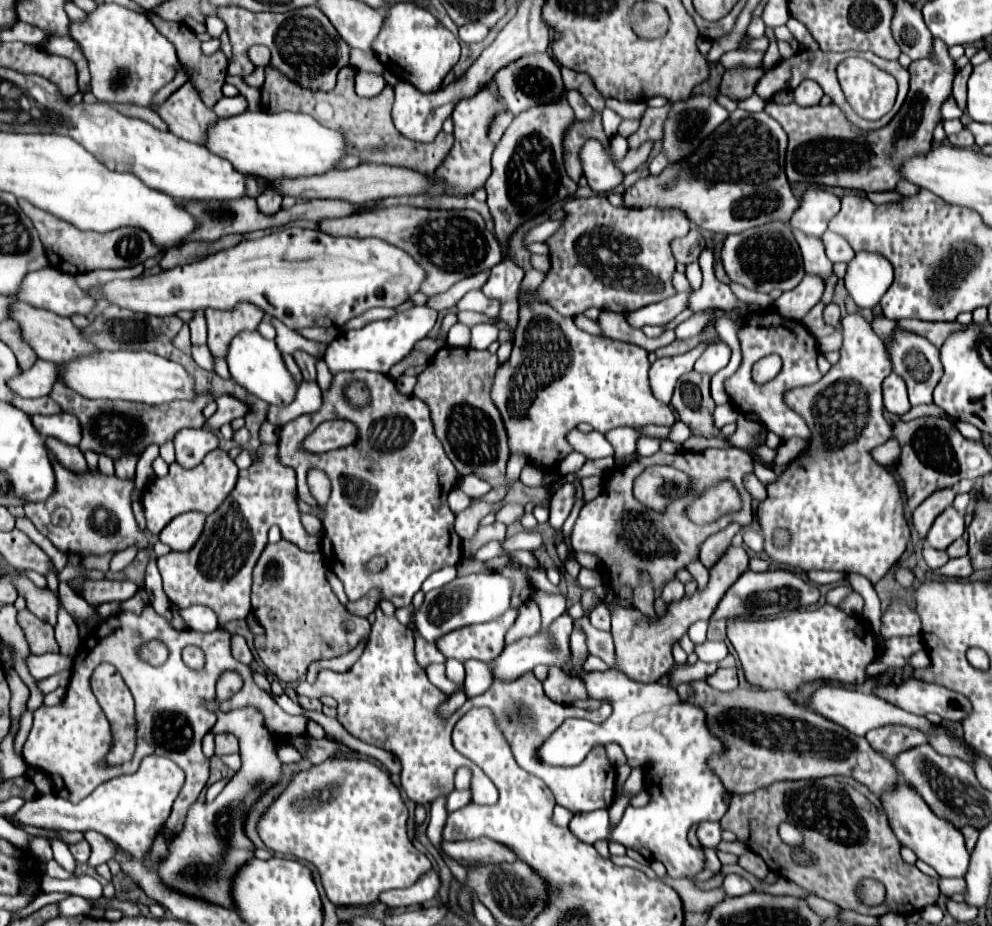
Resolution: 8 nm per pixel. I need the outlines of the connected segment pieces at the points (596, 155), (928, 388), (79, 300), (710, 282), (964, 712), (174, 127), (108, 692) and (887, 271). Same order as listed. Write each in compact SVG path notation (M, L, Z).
M614 134L608 142L608 146L602 146L598 140L590 140L580 148L580 164L584 170L584 176L594 192L608 192L616 188L624 174L616 166L620 158L624 158L628 152L628 142L624 136Z
M894 328L892 332L892 340L886 344L886 350L890 354L890 362L892 362L892 372L898 374L906 386L908 386L908 398L912 406L918 404L932 404L932 392L934 386L940 382L942 378L942 364L940 364L940 350L936 346L932 346L924 336Z
M52 266L28 272L16 298L30 306L52 310L60 316L72 316L76 312L90 314L94 308L94 300L78 288L74 276L64 274Z
M704 250L698 259L698 264L700 264L702 274L704 274L704 284L702 284L702 290L690 294L686 308L692 310L692 312L700 312L700 310L706 310L706 308L722 308L722 310L738 308L742 316L760 310L758 306L748 306L748 304L738 302L736 296L730 292L728 284L722 284L722 282L714 276L712 262L714 262L712 252L710 252L710 250Z
M916 678L902 680L900 684L880 684L874 688L874 694L888 704L920 716L934 712L946 720L962 720L972 712L972 704L962 694Z
M186 82L160 106L150 106L168 126L168 130L188 142L202 144L206 128L216 122L216 114L204 106L198 90Z
M100 664L92 674L92 690L98 698L104 714L114 728L114 748L108 754L108 764L120 764L132 758L136 746L134 722L134 700L124 680L112 664Z
M856 252L848 262L844 284L860 308L874 308L892 284L890 262L874 252Z

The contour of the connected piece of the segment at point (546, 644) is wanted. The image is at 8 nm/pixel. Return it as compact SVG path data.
M562 614L554 624L552 624L552 630L548 630L548 634L536 634L536 636L530 636L530 638L522 638L518 642L512 642L504 648L504 652L500 654L500 658L496 662L492 662L494 666L494 674L496 674L496 680L500 682L510 682L510 680L516 680L520 674L532 670L534 666L538 664L546 664L546 666L556 666L560 670L568 668L570 666L570 656L568 654L568 634L572 634L572 618L568 614Z

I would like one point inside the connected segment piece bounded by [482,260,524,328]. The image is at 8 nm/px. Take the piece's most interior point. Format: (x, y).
(504, 279)

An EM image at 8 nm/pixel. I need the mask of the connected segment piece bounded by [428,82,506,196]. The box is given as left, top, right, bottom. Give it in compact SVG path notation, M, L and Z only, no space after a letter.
M490 82L486 88L482 88L476 96L462 100L452 114L454 146L448 152L448 158L442 162L442 166L438 166L436 172L428 174L428 178L440 176L450 186L450 194L456 192L456 196L468 196L472 190L480 188L488 180L490 158L494 152L494 144L488 140L488 126L490 126L494 114L500 110L506 110L506 104L498 96L494 82Z

